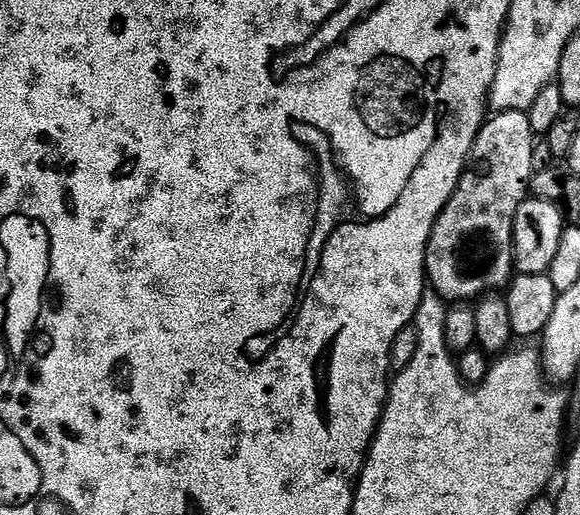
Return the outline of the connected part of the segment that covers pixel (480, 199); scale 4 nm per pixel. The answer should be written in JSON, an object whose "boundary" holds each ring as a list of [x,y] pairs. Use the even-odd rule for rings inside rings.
{"boundary":[[[508,110],[493,114],[486,119],[477,134],[473,151],[469,154],[469,161],[465,163],[465,171],[461,173],[461,179],[451,200],[443,208],[443,212],[437,218],[437,223],[433,226],[429,237],[429,247],[425,253],[428,285],[438,296],[444,298],[446,303],[461,304],[469,300],[465,298],[480,299],[486,292],[493,292],[504,287],[514,277],[513,221],[519,204],[523,204],[530,193],[529,182],[535,173],[533,141],[535,141],[535,135],[529,115],[524,110]],[[472,242],[477,245],[473,258],[469,255],[469,245]]]}

